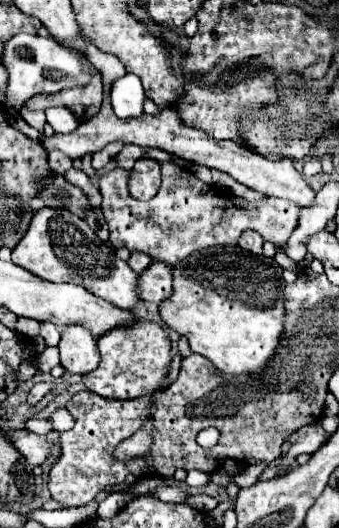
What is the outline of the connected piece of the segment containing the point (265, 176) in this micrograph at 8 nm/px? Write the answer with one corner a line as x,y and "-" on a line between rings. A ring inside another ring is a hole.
86,45
86,55
92,61
92,65
96,65
96,69
102,69
102,77
104,77
104,103
98,115
94,115
90,121
86,121
86,125
78,125
78,129
74,129
68,135
60,135
56,133
54,137
44,137
42,145
46,151
50,149
60,149
64,151
70,159
78,159
86,153
96,153
102,151
108,143
120,141
120,143
134,143
134,145
142,145
142,147
158,147
164,149
168,153
174,153
182,159
188,159
192,163
200,163
218,171
228,173
230,177
234,177
238,183
260,191
264,195
274,195
274,197
282,197
282,199
290,199
294,203
298,203
300,207
308,207
314,203
316,199
316,191
304,183
302,175
294,169
292,159
282,157
278,161
266,159
258,153
252,153
250,149
242,149
240,145
230,145
230,141
210,141
210,137
206,137
206,133
202,133
202,129
186,129
186,125
182,125
178,121
178,117
174,117
172,109
162,109
160,115
146,115
146,117
136,117
136,119
120,119
114,115
110,101
108,101
108,85
110,81
116,81
120,77
126,75
126,69
122,65
122,61
116,55
104,53
94,45

